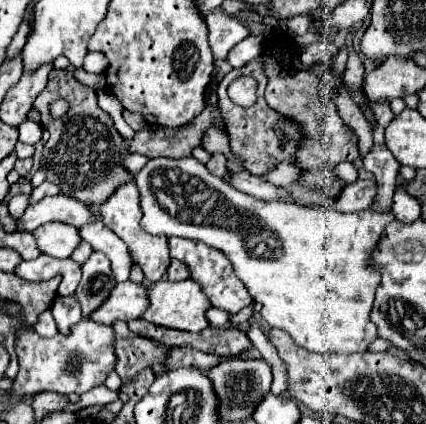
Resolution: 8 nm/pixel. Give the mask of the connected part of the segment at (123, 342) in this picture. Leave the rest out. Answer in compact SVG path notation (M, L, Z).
M125 321L113 323L117 341L115 341L115 353L117 353L117 367L121 381L133 381L143 369L153 369L155 375L161 375L167 371L167 357L169 349L161 345L155 339L147 339L141 335L135 335L129 331Z

